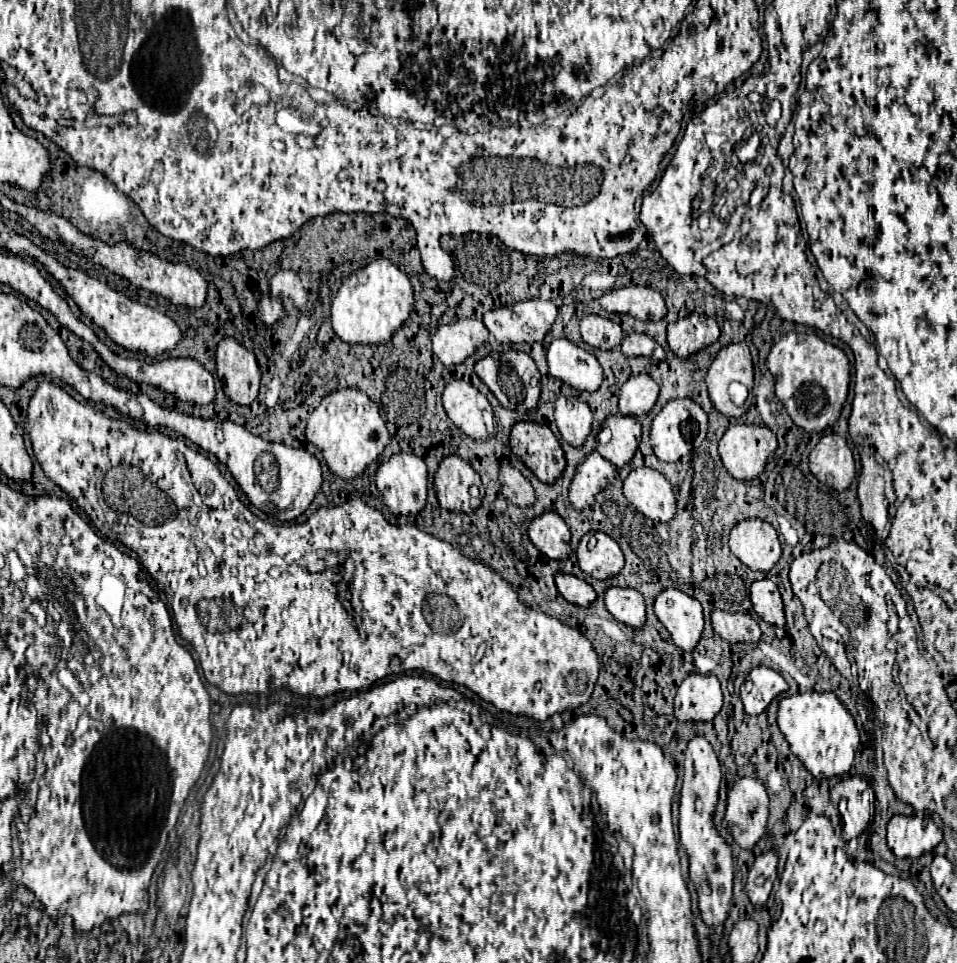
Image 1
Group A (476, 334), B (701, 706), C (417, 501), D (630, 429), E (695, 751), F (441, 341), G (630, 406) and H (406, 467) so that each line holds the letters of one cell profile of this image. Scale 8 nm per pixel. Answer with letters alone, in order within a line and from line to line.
A F
B
C H
D
E
G

